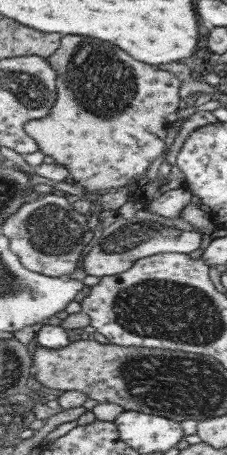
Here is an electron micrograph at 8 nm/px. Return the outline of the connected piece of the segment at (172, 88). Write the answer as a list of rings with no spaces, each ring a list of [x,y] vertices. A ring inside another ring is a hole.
[[[64,35],[61,39],[59,48],[47,59],[51,68],[56,72],[56,101],[53,103],[52,110],[48,112],[44,118],[39,120],[29,121],[25,125],[26,134],[28,134],[37,144],[38,150],[44,152],[44,156],[52,156],[56,164],[66,167],[70,171],[70,176],[80,184],[84,190],[92,192],[93,190],[102,190],[108,188],[118,188],[125,186],[130,179],[143,174],[147,168],[163,153],[165,150],[165,140],[168,134],[170,122],[173,119],[172,114],[178,110],[180,106],[179,95],[179,79],[166,70],[159,70],[158,68],[143,64],[142,62],[134,60],[124,50],[120,50],[115,45],[110,45],[106,42],[100,42],[96,38],[80,38],[79,35]]]

